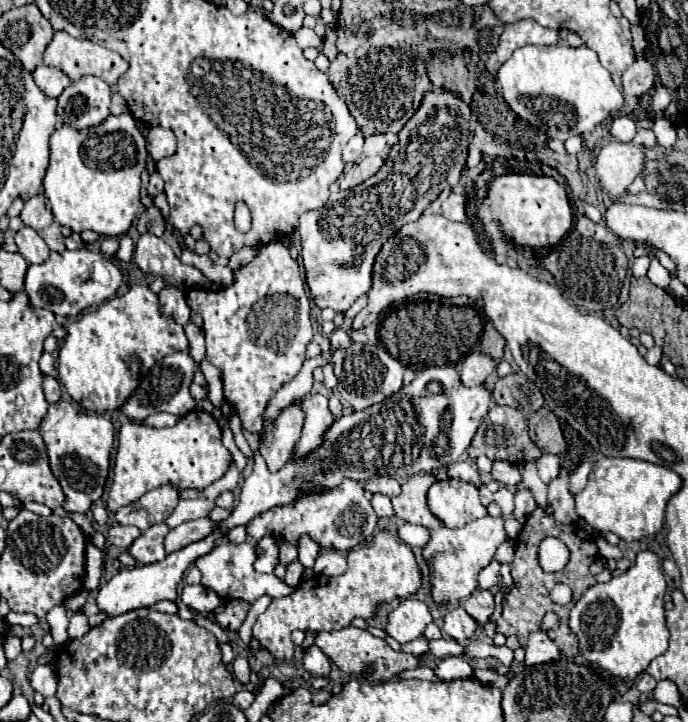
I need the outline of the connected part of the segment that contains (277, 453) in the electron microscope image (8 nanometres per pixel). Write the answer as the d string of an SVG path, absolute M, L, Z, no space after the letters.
M294 403L292 407L280 413L280 417L272 423L270 431L262 437L260 455L264 457L270 473L276 473L286 465L292 447L300 437L302 425L304 425L304 413L300 409L300 403Z

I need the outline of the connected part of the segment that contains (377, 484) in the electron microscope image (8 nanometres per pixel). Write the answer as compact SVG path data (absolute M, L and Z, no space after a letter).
M380 475L380 477L372 477L364 483L364 491L370 493L382 493L388 497L394 497L400 493L400 481L392 479L390 475Z

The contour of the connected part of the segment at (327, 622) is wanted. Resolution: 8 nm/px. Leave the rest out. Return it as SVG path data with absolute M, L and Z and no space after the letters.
M378 531L370 541L348 551L348 571L338 577L314 575L300 581L298 587L286 597L272 599L270 607L258 617L252 635L260 641L264 649L272 653L278 661L290 661L294 657L292 633L296 629L306 629L312 633L344 629L354 617L372 619L374 613L394 599L406 599L422 589L422 573L416 555L410 545L400 541L390 531Z

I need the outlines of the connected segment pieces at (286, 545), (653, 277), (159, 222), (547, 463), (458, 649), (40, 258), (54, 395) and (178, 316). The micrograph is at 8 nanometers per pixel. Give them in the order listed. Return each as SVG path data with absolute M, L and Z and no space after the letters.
M283 539L280 545L279 562L284 566L288 566L292 561L298 558L298 550L295 545Z
M652 257L652 265L650 265L650 269L648 269L648 279L650 279L654 285L658 285L658 287L668 289L670 273L668 273L660 263L658 263L658 259Z
M152 205L148 209L142 209L140 217L136 219L136 229L138 229L140 235L152 233L156 237L162 237L162 233L164 233L164 217L162 217L160 209L156 205Z
M542 453L542 457L538 457L534 463L536 463L538 475L544 483L550 483L558 475L558 469L560 469L560 457L558 455Z
M429 640L430 653L439 658L448 656L457 656L465 653L464 645L459 644L455 640Z
M32 227L20 229L14 239L18 245L18 253L26 259L26 263L34 265L34 263L44 263L48 259L50 249L46 247L44 239Z
M46 375L46 377L44 377L44 383L42 383L42 389L44 389L44 395L46 395L46 401L48 401L48 403L56 403L56 401L60 399L62 387L60 387L60 383L58 383L56 377Z
M166 287L160 291L160 303L162 303L162 313L168 313L174 317L176 323L186 325L190 323L190 307L186 305L186 299L178 287Z

